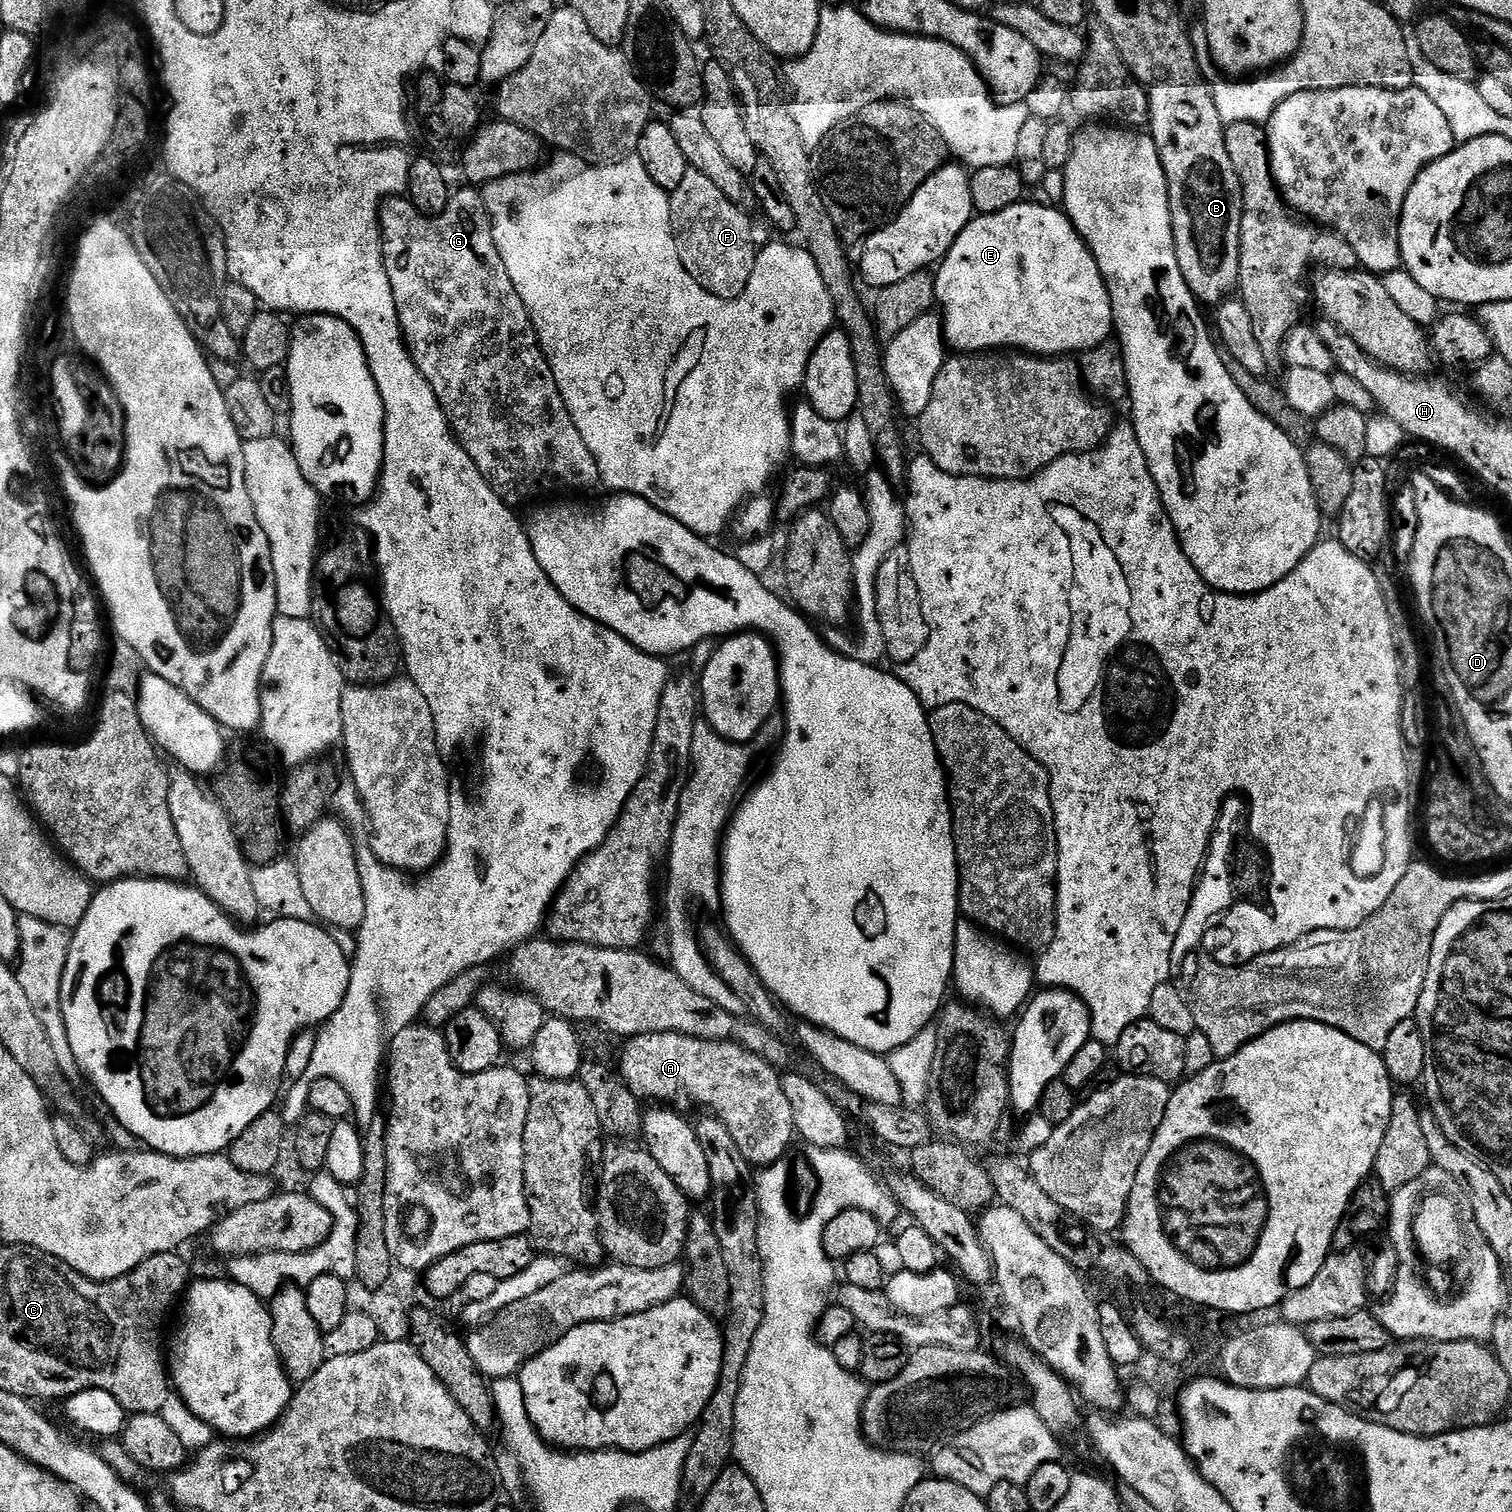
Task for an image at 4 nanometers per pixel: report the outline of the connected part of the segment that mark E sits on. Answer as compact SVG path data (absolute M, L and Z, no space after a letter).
M1039 202L1040 204L1028 203L1015 204L998 214L977 215L962 230L962 234L958 234L954 246L950 246L950 250L935 269L936 304L942 313L944 339L949 349L960 354L988 354L993 350L1015 350L1045 358L1064 358L1069 354L1089 352L1094 346L1098 346L1103 340L1107 340L1113 335L1112 293L1108 291L1106 282L1102 278L1102 270L1098 268L1094 254L1088 249L1086 242L1070 222L1067 212L1044 202Z

